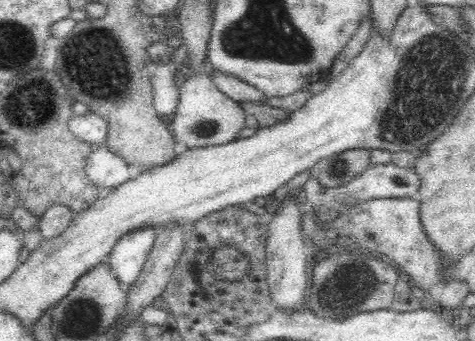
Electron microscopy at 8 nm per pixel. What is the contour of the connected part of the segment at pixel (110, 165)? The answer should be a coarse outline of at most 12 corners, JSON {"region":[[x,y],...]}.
{"region":[[104,145],[86,158],[95,191],[130,179],[125,159]]}

